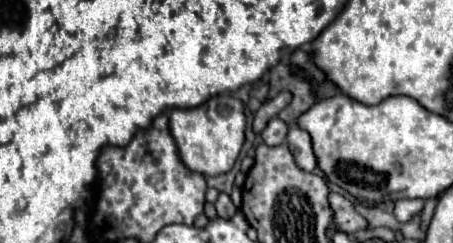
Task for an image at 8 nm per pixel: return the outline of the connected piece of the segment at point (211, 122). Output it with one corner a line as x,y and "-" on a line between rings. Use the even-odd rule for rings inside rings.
218,94
198,108
190,110
174,108
170,114
170,132
176,140
182,162
186,164
186,168
208,176
226,174
234,166
244,144
244,130
246,130
244,104
242,100
230,94

